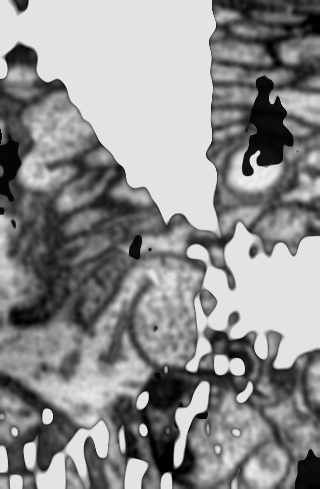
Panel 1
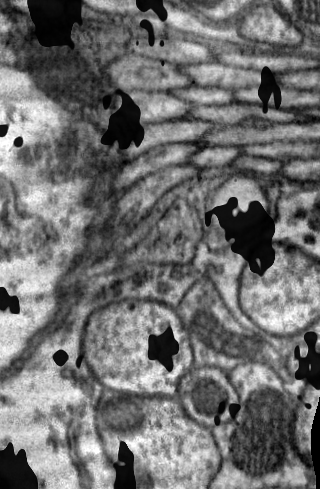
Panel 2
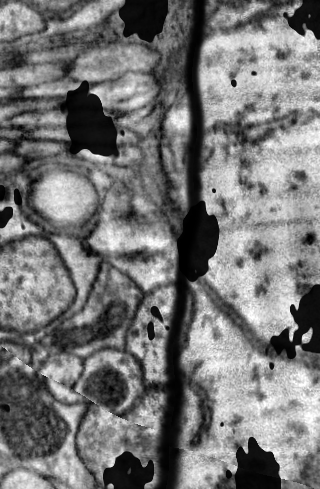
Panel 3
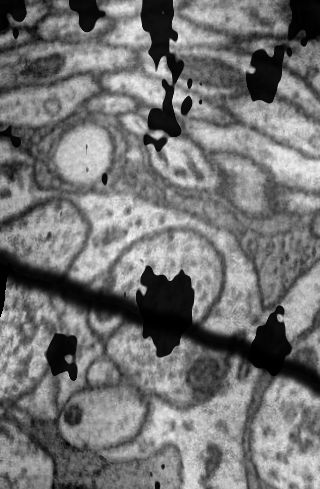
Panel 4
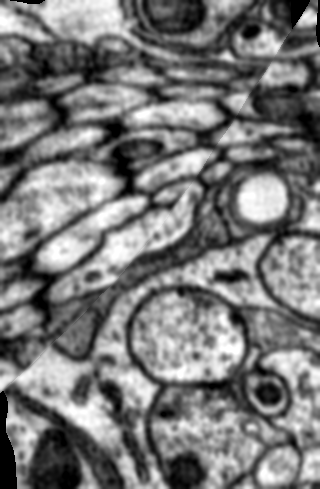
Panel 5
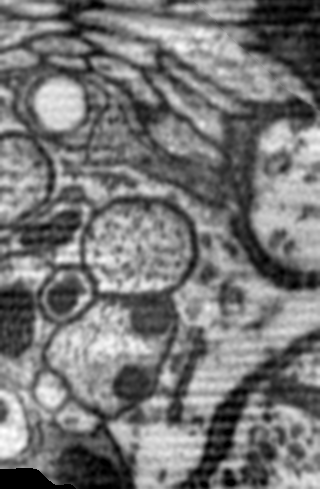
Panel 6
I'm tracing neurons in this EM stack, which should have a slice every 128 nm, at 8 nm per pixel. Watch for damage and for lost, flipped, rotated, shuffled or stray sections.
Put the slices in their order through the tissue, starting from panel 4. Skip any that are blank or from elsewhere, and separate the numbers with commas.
4, 5, 1, 6, 2, 3

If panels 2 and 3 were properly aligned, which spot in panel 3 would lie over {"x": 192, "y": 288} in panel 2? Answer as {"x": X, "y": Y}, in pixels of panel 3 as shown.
{"x": 119, "y": 276}

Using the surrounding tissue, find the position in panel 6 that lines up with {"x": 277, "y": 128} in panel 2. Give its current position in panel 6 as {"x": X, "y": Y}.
{"x": 21, "y": 19}

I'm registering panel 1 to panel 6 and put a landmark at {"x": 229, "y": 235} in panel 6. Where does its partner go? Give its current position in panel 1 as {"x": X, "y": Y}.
{"x": 98, "y": 305}

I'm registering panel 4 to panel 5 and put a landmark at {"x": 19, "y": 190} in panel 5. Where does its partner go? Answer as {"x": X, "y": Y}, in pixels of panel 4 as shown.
{"x": 289, "y": 81}

